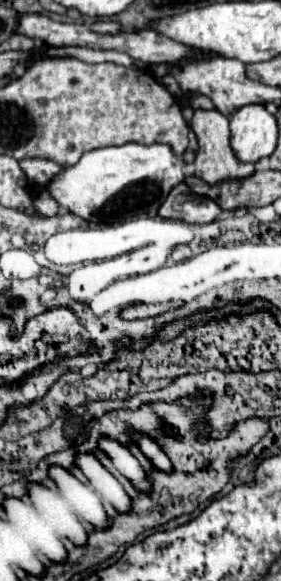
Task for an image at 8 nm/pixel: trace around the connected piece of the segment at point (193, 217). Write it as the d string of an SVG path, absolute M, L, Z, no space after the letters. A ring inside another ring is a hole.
M178 184L172 188L170 196L158 210L162 218L176 218L184 222L206 224L220 216L220 208L212 200L202 200L202 196L194 196L186 184Z

